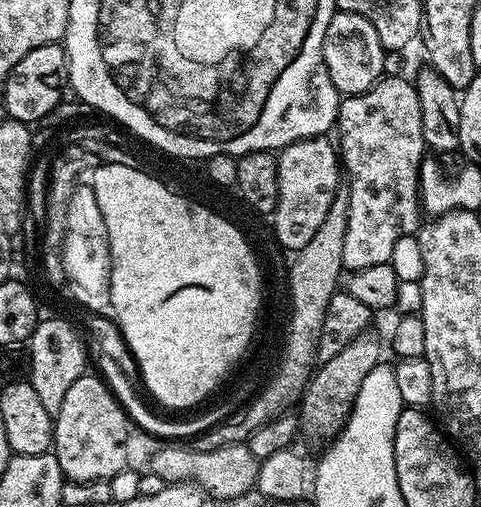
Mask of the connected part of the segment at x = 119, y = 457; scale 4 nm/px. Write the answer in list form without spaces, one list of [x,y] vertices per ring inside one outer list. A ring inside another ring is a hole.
[[[85,375],[74,379],[70,391],[66,391],[66,399],[62,399],[62,407],[54,414],[52,426],[52,449],[58,463],[62,467],[65,478],[69,481],[106,481],[118,471],[126,468],[126,439],[130,436],[130,418],[121,407],[116,396],[108,388],[108,382],[99,375]]]

